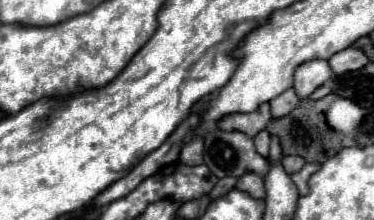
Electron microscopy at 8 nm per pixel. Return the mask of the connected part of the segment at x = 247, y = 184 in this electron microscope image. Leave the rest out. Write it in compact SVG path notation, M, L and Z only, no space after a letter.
M244 174L238 184L236 184L238 190L242 192L248 192L252 198L264 198L266 196L266 190L264 190L264 178L260 174Z

